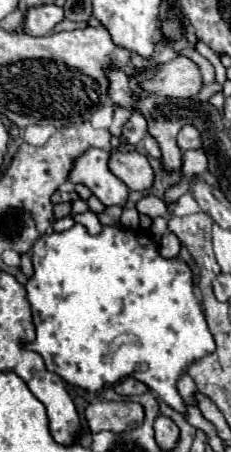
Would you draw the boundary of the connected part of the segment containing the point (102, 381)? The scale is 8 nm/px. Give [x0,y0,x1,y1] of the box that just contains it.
[23,224,215,414]

